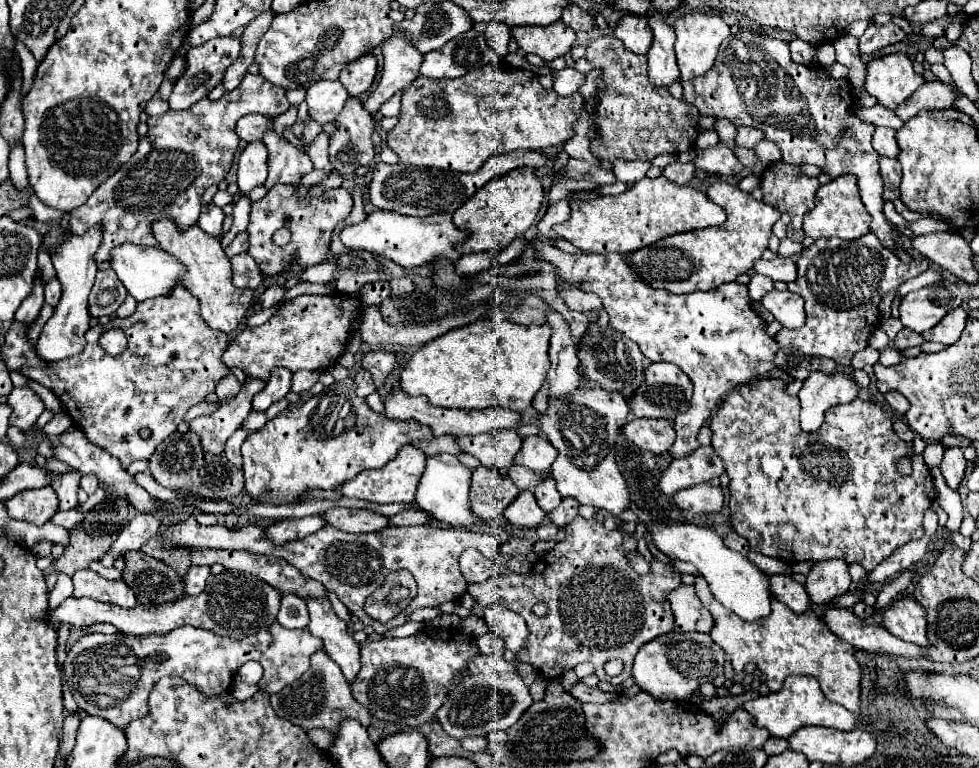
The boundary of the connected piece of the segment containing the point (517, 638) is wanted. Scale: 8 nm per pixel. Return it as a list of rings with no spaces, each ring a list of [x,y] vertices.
[[[491,604],[485,608],[485,622],[489,626],[491,632],[495,632],[499,638],[503,638],[507,650],[513,650],[513,652],[521,652],[527,648],[527,626],[525,626],[525,620],[501,606],[501,604]]]

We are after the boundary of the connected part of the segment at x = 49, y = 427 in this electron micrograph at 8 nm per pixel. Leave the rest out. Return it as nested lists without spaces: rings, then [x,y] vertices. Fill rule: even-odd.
[[[59,414],[59,416],[53,416],[53,420],[44,426],[42,431],[49,436],[58,436],[68,430],[71,425],[71,418],[67,414]]]

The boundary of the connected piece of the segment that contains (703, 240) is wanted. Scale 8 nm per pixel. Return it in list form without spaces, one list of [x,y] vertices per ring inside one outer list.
[[[727,182],[711,184],[707,196],[725,210],[725,224],[667,236],[625,256],[625,262],[649,288],[663,288],[671,294],[711,290],[725,282],[733,282],[739,274],[745,274],[767,250],[771,228],[781,218],[781,212]]]

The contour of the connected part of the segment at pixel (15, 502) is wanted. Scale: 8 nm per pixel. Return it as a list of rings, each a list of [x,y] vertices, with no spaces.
[[[51,486],[39,490],[23,490],[5,502],[5,508],[11,518],[25,520],[31,524],[45,524],[55,514],[55,492]]]

